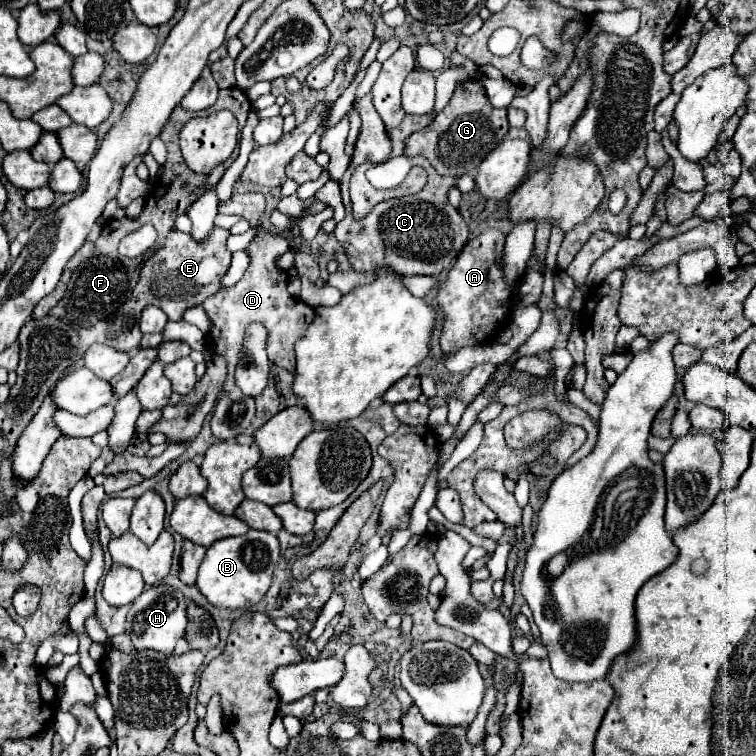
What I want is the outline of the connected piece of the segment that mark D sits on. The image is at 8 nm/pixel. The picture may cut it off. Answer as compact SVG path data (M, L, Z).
M260 230L256 240L246 250L250 254L250 266L246 268L242 280L232 288L220 290L220 294L216 294L214 298L208 298L208 302L202 304L212 322L212 328L210 328L210 334L206 336L206 340L228 360L228 378L224 384L226 392L232 392L236 388L234 370L236 370L240 350L244 344L246 326L252 322L262 322L268 330L266 350L268 350L270 362L276 366L282 366L286 370L294 370L294 362L296 362L294 344L304 336L306 328L310 326L310 322L316 316L316 310L312 306L304 304L300 298L290 296L290 292L286 290L288 274L284 270L276 268L276 258L282 256L288 248L290 248L290 244L286 238Z

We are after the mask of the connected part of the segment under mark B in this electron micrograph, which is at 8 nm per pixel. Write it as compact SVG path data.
M248 530L248 534L214 542L206 552L204 562L200 564L196 588L216 608L250 608L266 594L272 582L278 554L278 538L262 530Z

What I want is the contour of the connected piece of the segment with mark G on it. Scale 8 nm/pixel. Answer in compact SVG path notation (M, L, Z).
M468 80L454 92L448 106L436 116L430 126L420 132L412 132L406 138L404 154L424 156L432 168L440 172L440 176L460 178L462 174L476 172L480 162L504 140L508 128L506 108L494 108L486 98L484 88L478 82Z

